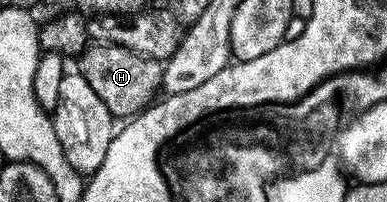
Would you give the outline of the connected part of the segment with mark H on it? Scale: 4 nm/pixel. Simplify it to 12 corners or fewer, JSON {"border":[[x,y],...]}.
{"border":[[110,43],[76,70],[121,121],[158,98],[162,64]]}

